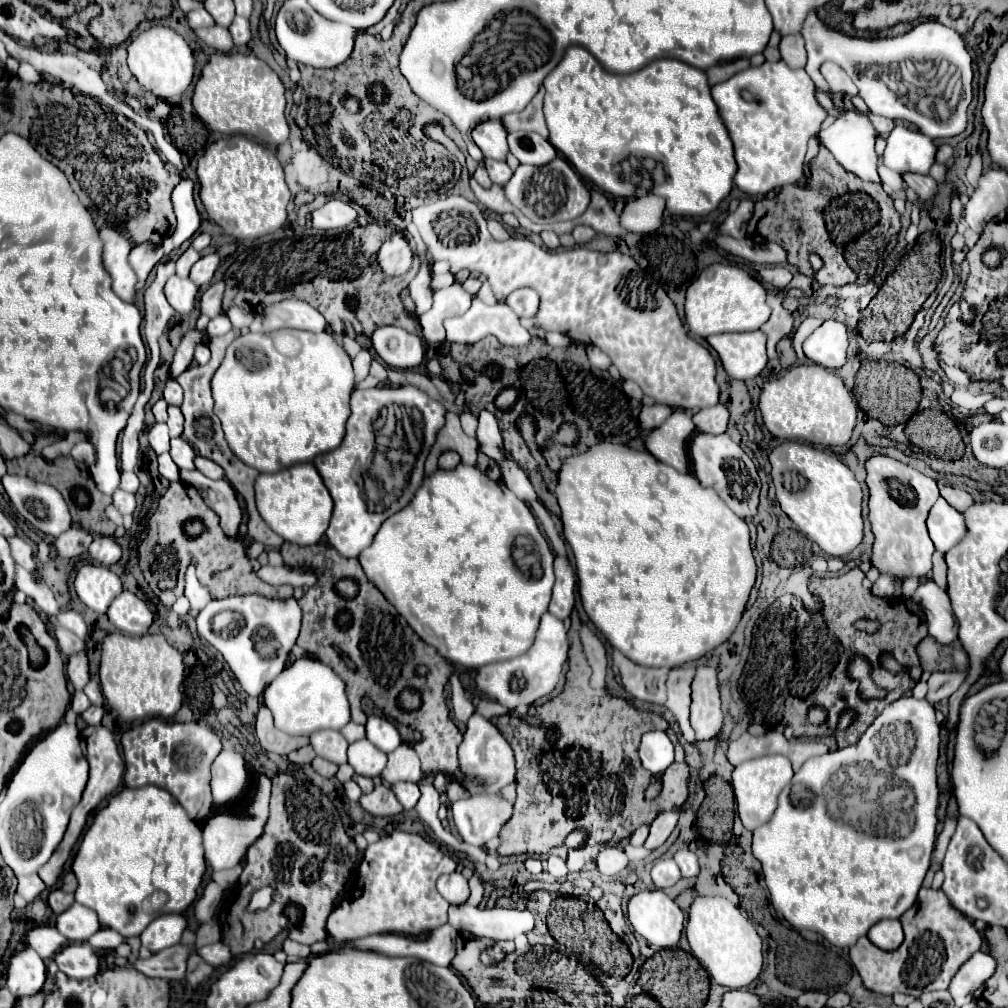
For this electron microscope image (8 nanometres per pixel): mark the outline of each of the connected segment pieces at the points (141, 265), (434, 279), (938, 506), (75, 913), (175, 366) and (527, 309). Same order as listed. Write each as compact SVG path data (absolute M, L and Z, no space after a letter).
M142 242L142 244L136 244L132 250L130 250L130 266L132 270L136 272L138 276L138 286L142 286L150 274L150 270L160 262L160 258L164 256L162 252L162 246L154 244L154 242Z
M436 262L432 264L431 272L432 272L430 281L431 290L439 290L440 288L448 287L447 283L449 282L446 281L450 281L450 276L452 279L452 275L450 274L448 266L443 266L441 265L441 262Z
M938 498L938 502L932 506L926 524L936 550L942 554L946 554L966 536L962 514L958 510L952 510L952 506L944 498Z
M74 902L68 910L64 910L56 918L56 928L72 942L88 940L96 930L100 930L100 922L94 910Z
M192 328L180 342L180 346L176 348L176 354L172 358L172 364L170 364L170 378L176 378L180 376L192 362L194 358L194 348L196 348L196 342L204 340L204 334L196 328Z
M520 288L516 292L512 292L508 298L506 298L506 304L518 314L518 316L536 316L538 312L538 304L540 304L540 298L536 294L536 290L532 288Z

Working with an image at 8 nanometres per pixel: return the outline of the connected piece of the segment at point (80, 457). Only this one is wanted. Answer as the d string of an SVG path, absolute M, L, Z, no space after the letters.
M76 442L76 444L72 446L70 454L72 454L72 458L74 458L76 462L90 462L90 464L94 464L94 460L96 460L94 448L92 448L90 442Z

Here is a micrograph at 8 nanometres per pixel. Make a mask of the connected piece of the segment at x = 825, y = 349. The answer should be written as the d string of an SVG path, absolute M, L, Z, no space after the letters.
M826 320L804 340L804 354L814 364L824 368L842 368L846 362L848 334L846 326L838 320Z

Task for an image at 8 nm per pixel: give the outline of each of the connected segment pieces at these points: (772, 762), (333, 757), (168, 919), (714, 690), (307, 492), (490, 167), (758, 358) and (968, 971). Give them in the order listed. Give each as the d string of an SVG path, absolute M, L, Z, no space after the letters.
M774 754L774 756L760 756L748 762L742 762L734 768L732 772L732 788L734 788L734 800L736 800L736 810L742 820L742 824L748 830L758 828L760 824L768 822L772 818L776 804L778 804L778 794L780 790L792 780L792 764L786 756Z
M318 730L310 736L310 744L314 748L314 752L334 764L344 764L346 762L346 750L348 750L348 742L346 738L336 732L336 730Z
M162 914L154 922L144 928L140 934L142 946L146 946L150 952L160 952L164 948L170 948L180 942L180 936L186 928L186 918L182 914Z
M696 666L696 674L692 680L690 722L696 730L696 740L714 738L722 728L720 690L716 670L712 666Z
M296 464L276 474L260 474L256 478L254 490L256 490L256 508L260 516L286 542L298 546L310 546L320 542L330 524L332 498L314 464Z
M486 160L484 162L488 174L490 174L490 180L498 186L504 186L510 178L512 178L512 170L508 168L506 162L498 162L498 160Z
M760 330L716 334L706 340L718 352L724 370L736 380L756 378L768 362L766 336Z
M986 952L972 954L972 958L964 962L964 966L960 966L960 970L956 972L948 986L948 992L952 994L956 1006L968 1004L972 1000L974 990L978 990L994 974L994 968L996 962L990 954Z

